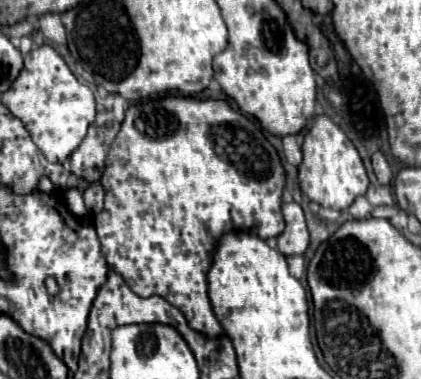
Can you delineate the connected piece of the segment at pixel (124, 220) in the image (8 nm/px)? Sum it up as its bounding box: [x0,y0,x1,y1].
[94,96,286,338]

